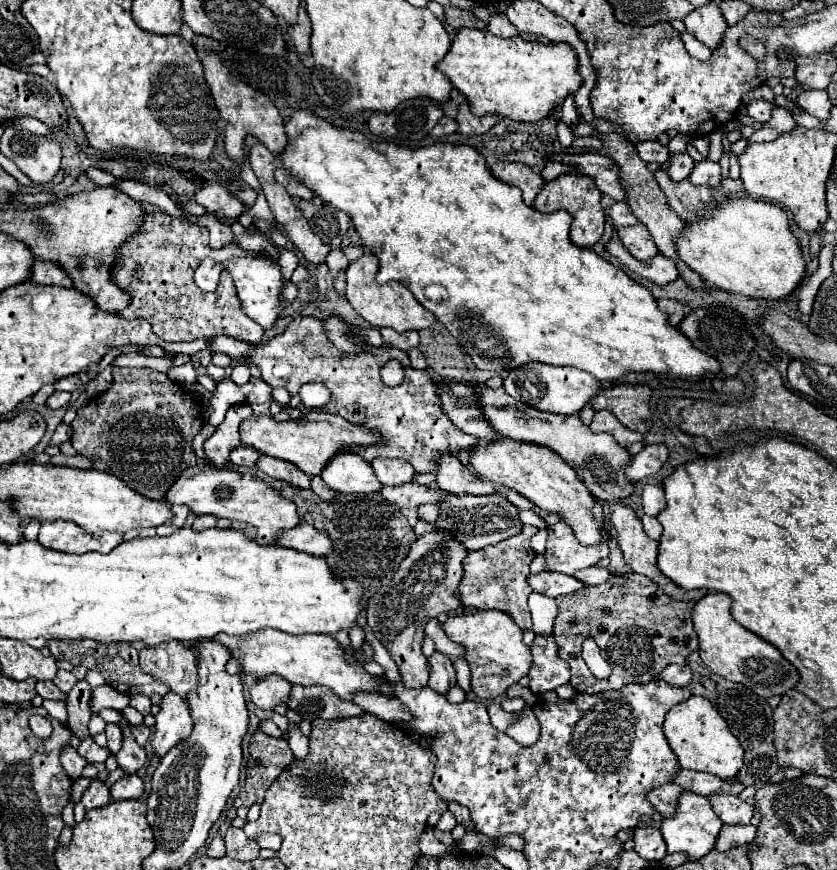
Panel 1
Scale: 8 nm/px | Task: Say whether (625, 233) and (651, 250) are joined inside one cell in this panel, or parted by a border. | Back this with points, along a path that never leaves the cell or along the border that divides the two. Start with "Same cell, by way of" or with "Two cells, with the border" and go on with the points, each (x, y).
Same cell, by way of (638, 240)

